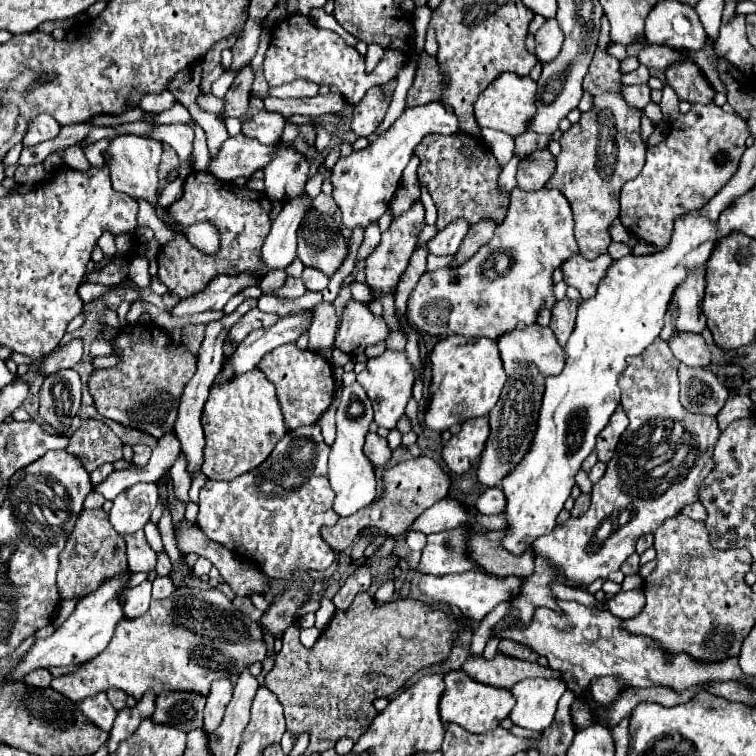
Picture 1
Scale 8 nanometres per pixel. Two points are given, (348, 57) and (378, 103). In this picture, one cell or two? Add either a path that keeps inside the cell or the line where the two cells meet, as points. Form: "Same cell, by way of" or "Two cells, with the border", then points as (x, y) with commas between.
Two cells, with the border (354, 105), (362, 101), (362, 98), (364, 98), (369, 89), (385, 85), (390, 80), (396, 79)

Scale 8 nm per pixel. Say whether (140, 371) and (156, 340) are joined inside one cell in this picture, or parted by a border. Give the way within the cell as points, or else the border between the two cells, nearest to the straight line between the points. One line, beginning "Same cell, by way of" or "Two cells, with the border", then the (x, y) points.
Same cell, by way of (147, 357)

